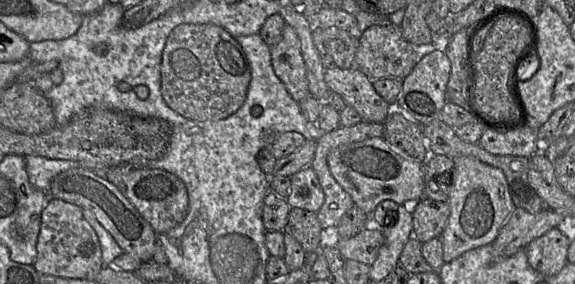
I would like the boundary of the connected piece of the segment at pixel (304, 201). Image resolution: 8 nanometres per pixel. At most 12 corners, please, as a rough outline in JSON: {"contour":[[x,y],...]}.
{"contour":[[311,166],[291,176],[286,200],[316,213],[324,192]]}

